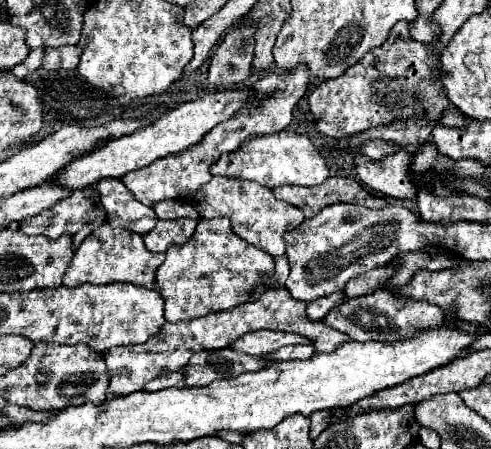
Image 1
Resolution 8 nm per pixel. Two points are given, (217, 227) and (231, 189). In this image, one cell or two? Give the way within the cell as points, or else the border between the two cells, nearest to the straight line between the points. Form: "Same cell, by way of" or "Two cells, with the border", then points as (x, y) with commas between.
Two cells, with the border (200, 219), (219, 217), (230, 219), (232, 230), (236, 236), (245, 240), (248, 244), (252, 244), (252, 246), (267, 252), (267, 255), (275, 257)

